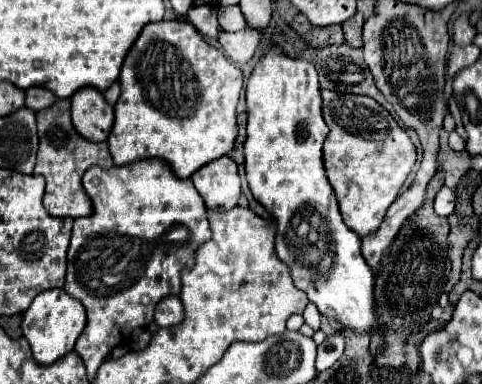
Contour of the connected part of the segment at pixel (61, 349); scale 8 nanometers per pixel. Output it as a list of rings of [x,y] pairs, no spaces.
[[[54,288],[38,294],[30,308],[24,312],[22,336],[28,340],[34,360],[42,366],[54,364],[58,358],[74,350],[74,342],[86,326],[86,312],[78,300],[70,298],[64,290]]]

